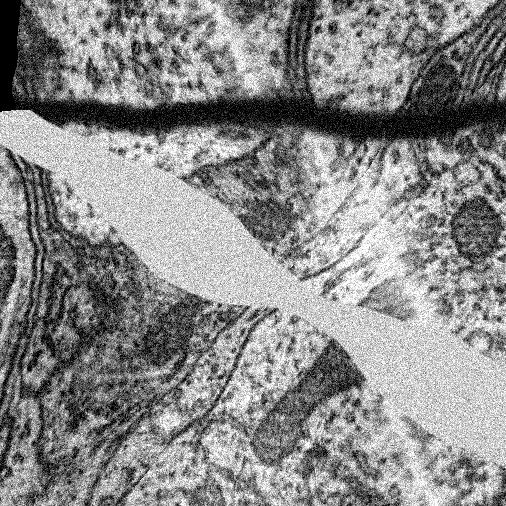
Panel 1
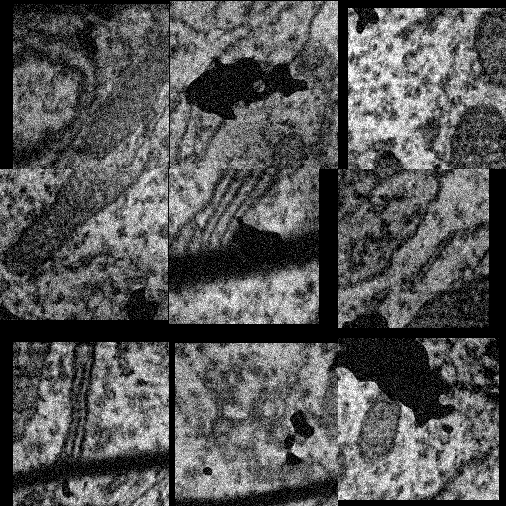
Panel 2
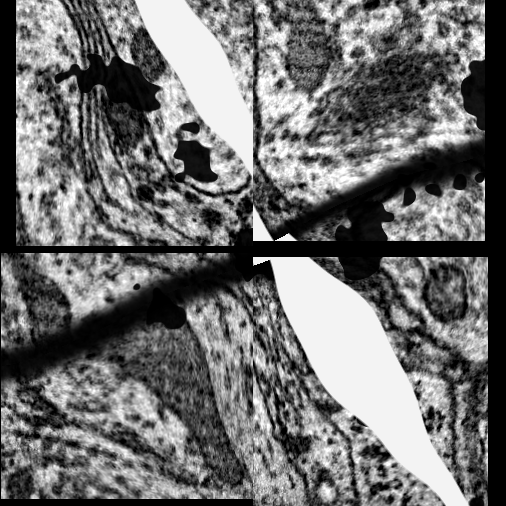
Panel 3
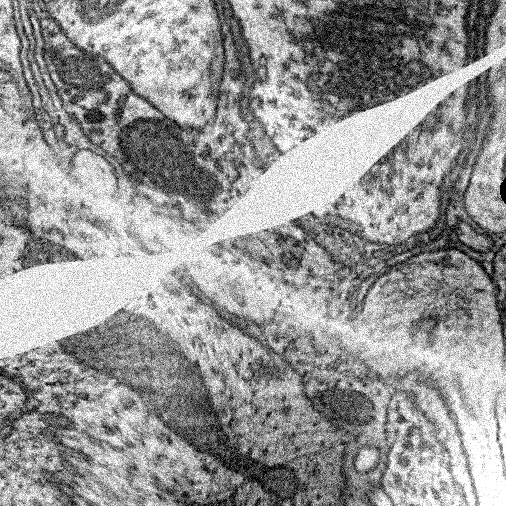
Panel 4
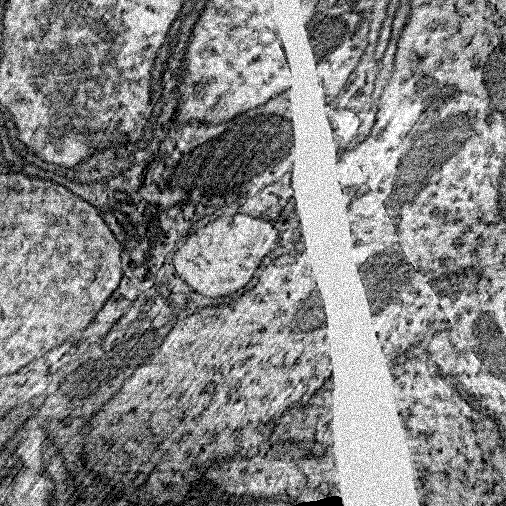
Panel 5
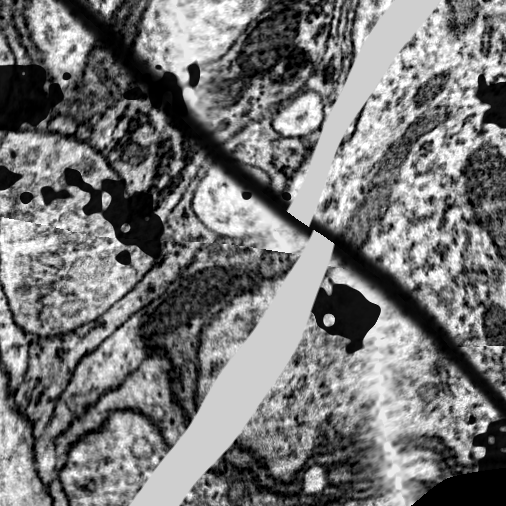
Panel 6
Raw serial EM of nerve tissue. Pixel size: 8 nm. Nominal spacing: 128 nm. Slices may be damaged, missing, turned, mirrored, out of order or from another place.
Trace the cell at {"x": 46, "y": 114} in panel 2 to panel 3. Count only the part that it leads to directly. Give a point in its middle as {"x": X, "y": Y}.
{"x": 450, "y": 196}

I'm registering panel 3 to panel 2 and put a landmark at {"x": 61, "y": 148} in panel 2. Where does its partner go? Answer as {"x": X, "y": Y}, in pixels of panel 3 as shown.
{"x": 421, "y": 309}

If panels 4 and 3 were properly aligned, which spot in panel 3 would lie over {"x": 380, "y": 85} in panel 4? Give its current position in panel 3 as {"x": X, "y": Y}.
{"x": 409, "y": 108}

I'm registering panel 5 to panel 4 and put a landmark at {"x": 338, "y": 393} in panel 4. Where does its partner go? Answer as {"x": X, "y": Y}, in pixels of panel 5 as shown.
{"x": 103, "y": 364}

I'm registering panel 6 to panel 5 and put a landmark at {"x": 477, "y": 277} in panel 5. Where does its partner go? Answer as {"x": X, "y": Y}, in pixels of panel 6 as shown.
{"x": 476, "y": 274}

